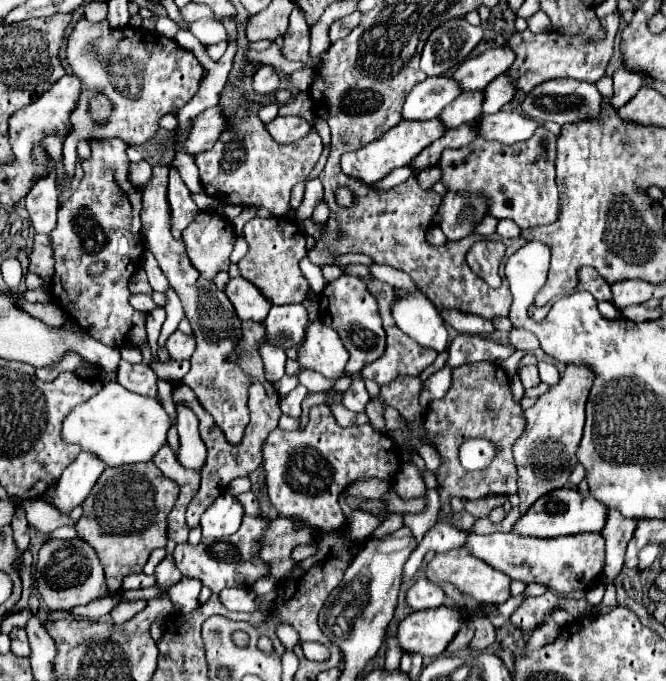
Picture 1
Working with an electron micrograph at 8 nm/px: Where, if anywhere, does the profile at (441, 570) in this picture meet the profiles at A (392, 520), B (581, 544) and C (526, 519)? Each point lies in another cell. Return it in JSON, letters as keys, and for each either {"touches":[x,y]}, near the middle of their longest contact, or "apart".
{"A":"apart","B":{"touches":[487,563]},"C":"apart"}

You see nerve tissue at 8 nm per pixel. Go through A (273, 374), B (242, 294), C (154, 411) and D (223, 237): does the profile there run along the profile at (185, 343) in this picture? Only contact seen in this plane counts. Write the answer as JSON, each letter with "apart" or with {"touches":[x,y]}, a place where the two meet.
{"A":"apart","B":"apart","C":"apart","D":"apart"}

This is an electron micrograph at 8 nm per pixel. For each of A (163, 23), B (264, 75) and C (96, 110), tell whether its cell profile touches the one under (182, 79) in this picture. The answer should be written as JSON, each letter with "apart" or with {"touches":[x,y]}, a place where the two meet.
{"A":{"touches":[164,35]},"B":"apart","C":{"touches":[90,113]}}

